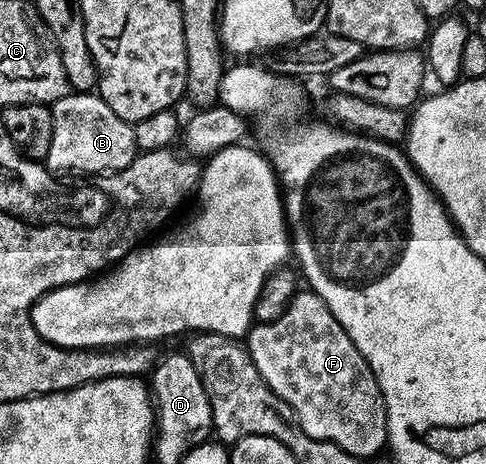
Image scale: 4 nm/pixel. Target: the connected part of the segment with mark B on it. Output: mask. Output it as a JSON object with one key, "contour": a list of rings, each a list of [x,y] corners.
{"contour":[[[98,93],[64,94],[55,100],[51,112],[53,113],[53,143],[49,145],[45,166],[52,173],[76,171],[79,177],[106,177],[116,171],[129,169],[129,165],[133,165],[133,161],[141,154],[134,126],[117,117],[117,113],[109,109],[109,105]]]}

